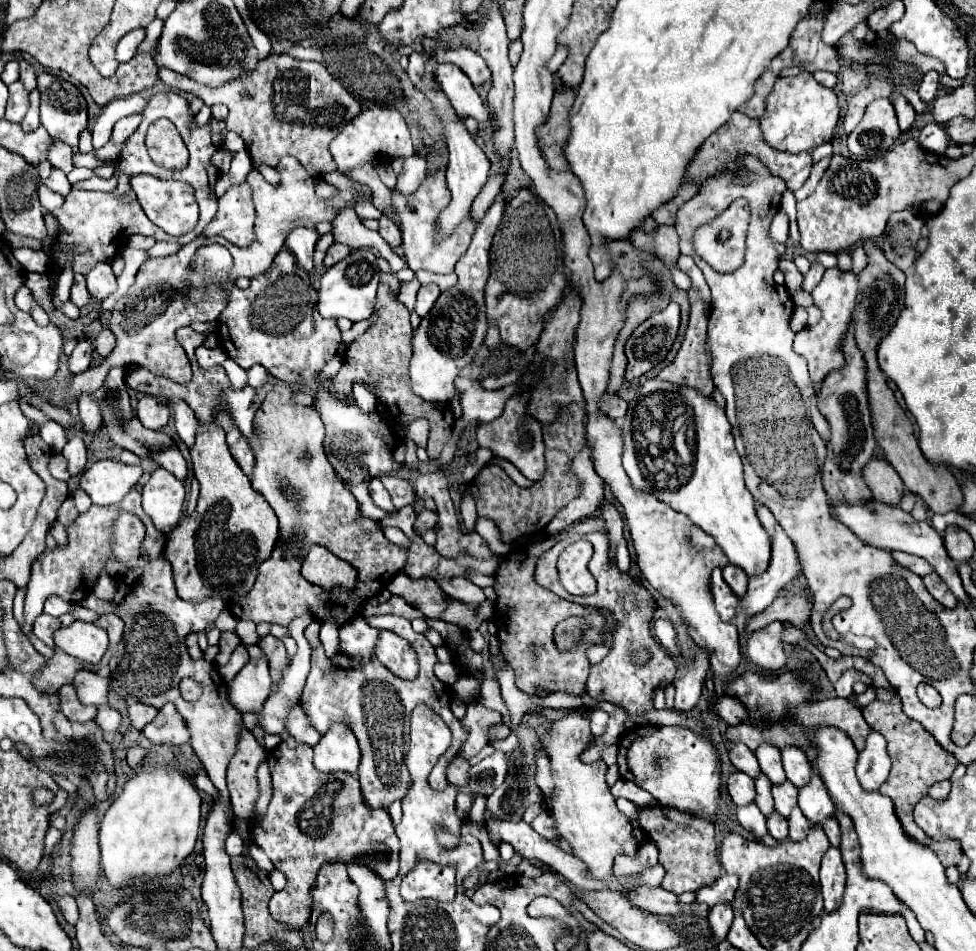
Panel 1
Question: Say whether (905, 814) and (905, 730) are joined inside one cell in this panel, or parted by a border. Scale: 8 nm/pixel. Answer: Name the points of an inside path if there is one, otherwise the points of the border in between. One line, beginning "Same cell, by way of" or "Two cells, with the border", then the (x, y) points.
Same cell, by way of (912, 772)

